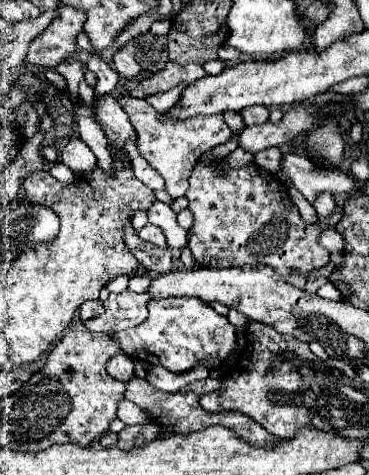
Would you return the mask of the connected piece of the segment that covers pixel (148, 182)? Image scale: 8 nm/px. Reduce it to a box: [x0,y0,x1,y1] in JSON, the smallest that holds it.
[126,143,164,191]

